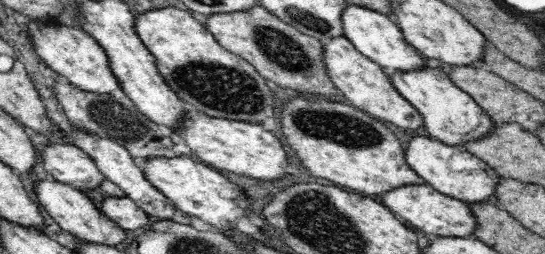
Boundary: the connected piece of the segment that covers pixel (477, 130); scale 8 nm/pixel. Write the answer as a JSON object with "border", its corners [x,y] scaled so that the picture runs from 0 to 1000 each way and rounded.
{"border":[[[778,260],[769,280],[734,287],[734,276],[708,280],[717,331],[745,398],[772,445],[776,496],[787,531],[818,567],[842,575],[857,555],[875,551],[897,528],[906,500],[906,476],[884,429],[868,382],[837,343],[818,283],[807,268]]]}

